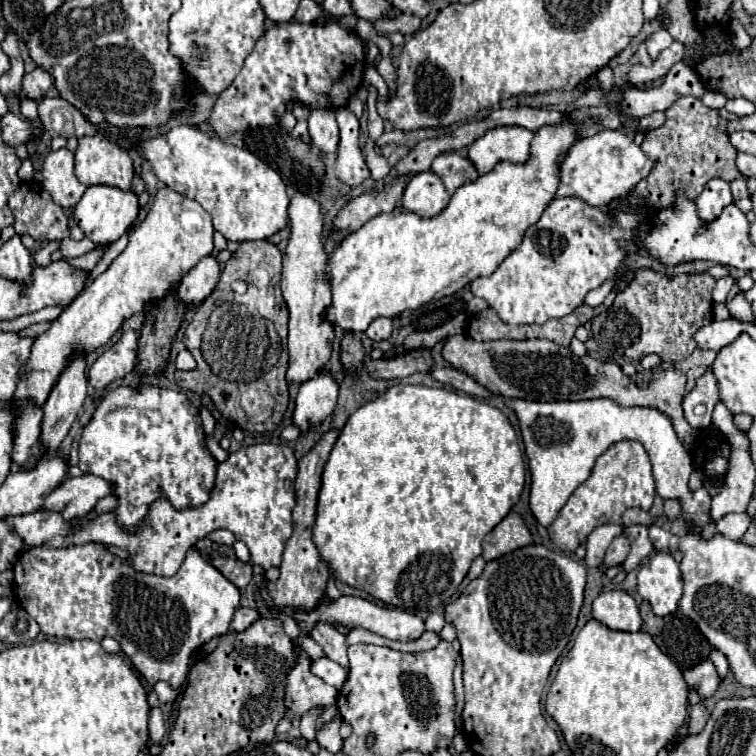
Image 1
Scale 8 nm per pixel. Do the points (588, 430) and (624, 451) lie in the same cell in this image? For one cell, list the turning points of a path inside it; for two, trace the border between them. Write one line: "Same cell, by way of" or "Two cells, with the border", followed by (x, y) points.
Two cells, with the border (562, 507), (572, 496), (572, 493), (590, 477), (596, 459), (610, 445), (625, 441), (626, 439), (639, 441), (648, 452), (655, 479), (656, 494)

